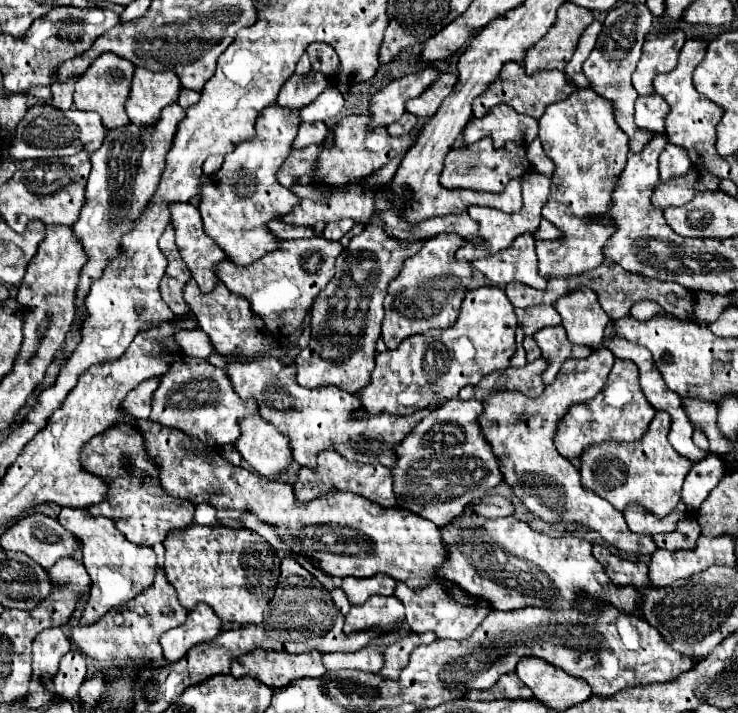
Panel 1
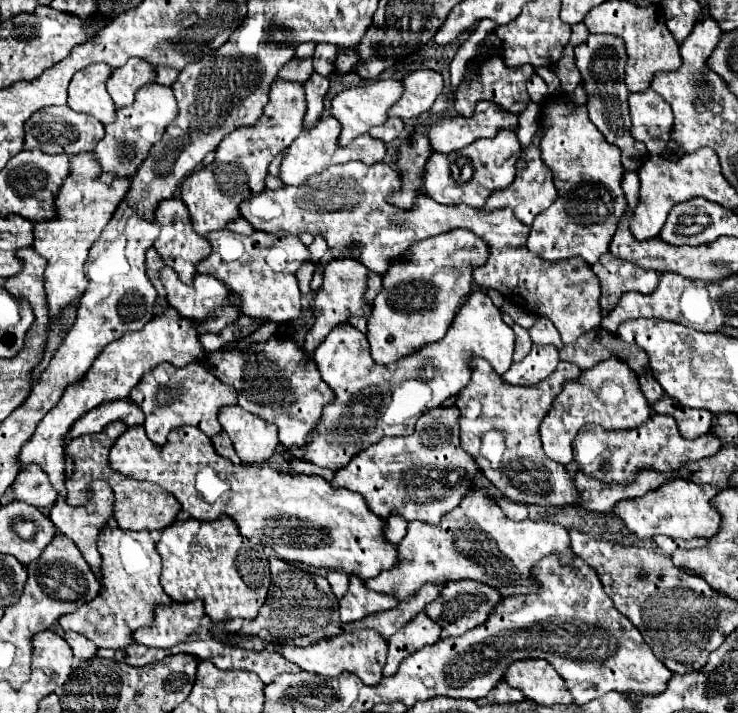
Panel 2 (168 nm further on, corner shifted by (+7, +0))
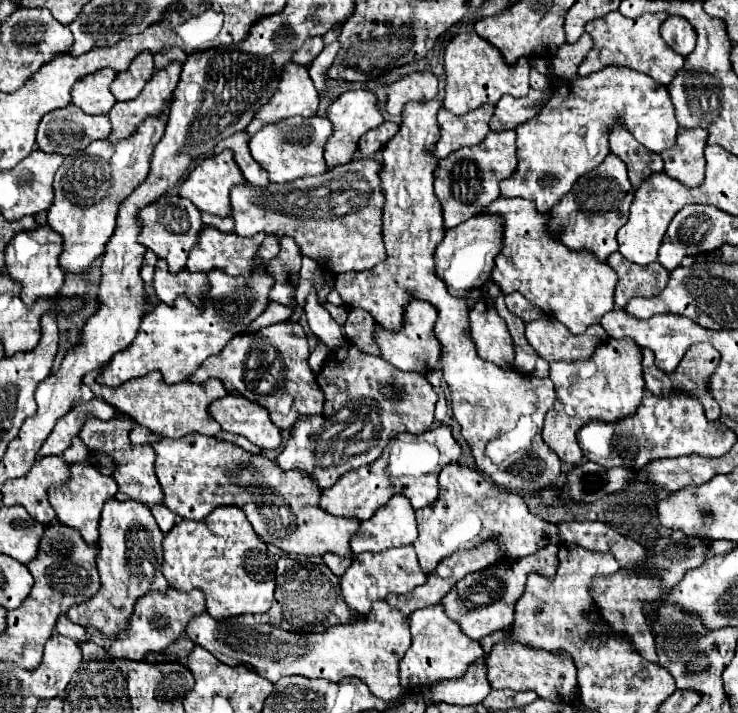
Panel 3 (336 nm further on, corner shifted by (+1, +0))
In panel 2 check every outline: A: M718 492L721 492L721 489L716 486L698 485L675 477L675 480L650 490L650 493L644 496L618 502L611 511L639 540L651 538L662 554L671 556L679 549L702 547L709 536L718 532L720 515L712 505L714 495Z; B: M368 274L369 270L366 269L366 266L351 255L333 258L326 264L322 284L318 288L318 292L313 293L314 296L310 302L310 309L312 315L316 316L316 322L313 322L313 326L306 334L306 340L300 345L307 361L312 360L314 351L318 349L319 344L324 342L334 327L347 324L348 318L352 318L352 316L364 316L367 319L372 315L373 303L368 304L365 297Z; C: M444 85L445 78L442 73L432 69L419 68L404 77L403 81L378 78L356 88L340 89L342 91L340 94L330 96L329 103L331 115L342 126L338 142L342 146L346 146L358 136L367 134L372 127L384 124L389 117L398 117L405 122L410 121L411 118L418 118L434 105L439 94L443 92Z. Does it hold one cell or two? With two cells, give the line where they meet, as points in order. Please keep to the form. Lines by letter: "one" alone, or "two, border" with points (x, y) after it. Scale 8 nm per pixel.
A: two, border (651, 538), (654, 535), (663, 534), (670, 538), (701, 536), (705, 539)
B: one
C: two, border (403, 81), (401, 95), (387, 110), (389, 116)

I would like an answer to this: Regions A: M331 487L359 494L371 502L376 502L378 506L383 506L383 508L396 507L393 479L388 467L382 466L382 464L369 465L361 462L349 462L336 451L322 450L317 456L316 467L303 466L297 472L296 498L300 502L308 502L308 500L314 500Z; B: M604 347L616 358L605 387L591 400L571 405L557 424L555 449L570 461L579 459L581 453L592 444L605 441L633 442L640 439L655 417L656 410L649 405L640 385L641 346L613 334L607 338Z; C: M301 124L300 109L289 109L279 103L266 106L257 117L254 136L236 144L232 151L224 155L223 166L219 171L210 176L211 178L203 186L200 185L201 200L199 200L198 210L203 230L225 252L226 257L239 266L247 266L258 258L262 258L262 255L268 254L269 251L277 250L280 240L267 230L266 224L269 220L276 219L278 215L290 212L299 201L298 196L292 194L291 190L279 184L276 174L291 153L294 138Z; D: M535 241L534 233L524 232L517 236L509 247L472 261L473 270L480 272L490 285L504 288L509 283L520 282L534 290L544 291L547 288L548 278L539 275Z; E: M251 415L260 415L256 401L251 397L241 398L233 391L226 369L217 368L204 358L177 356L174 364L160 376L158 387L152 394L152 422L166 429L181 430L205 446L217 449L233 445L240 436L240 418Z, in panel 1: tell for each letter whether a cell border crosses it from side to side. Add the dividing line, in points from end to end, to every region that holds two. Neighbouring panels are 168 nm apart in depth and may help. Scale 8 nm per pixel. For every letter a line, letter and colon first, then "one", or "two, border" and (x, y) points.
A: one
B: two, border (616, 359), (631, 360), (638, 369), (639, 378)
C: one
D: one
E: one

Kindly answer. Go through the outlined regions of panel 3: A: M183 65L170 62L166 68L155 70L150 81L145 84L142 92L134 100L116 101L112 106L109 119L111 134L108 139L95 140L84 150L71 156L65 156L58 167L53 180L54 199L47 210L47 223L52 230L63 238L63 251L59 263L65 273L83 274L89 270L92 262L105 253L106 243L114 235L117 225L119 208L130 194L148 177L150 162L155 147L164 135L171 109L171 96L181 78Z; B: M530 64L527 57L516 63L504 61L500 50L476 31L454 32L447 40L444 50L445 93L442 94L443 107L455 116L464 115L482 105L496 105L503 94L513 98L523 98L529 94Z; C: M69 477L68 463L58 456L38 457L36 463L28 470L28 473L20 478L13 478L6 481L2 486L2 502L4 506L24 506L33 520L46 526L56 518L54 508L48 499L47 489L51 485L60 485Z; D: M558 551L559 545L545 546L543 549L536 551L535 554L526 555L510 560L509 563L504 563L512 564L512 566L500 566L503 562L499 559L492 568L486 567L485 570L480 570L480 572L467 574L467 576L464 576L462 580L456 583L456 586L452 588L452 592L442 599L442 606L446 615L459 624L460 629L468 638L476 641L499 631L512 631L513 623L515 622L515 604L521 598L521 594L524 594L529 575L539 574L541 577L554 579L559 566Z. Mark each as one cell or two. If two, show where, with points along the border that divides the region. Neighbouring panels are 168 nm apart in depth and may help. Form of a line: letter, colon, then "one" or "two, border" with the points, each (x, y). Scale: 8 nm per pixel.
A: two, border (169, 101), (159, 115), (146, 117), (126, 137), (114, 142), (106, 139)
B: one
C: one
D: one

